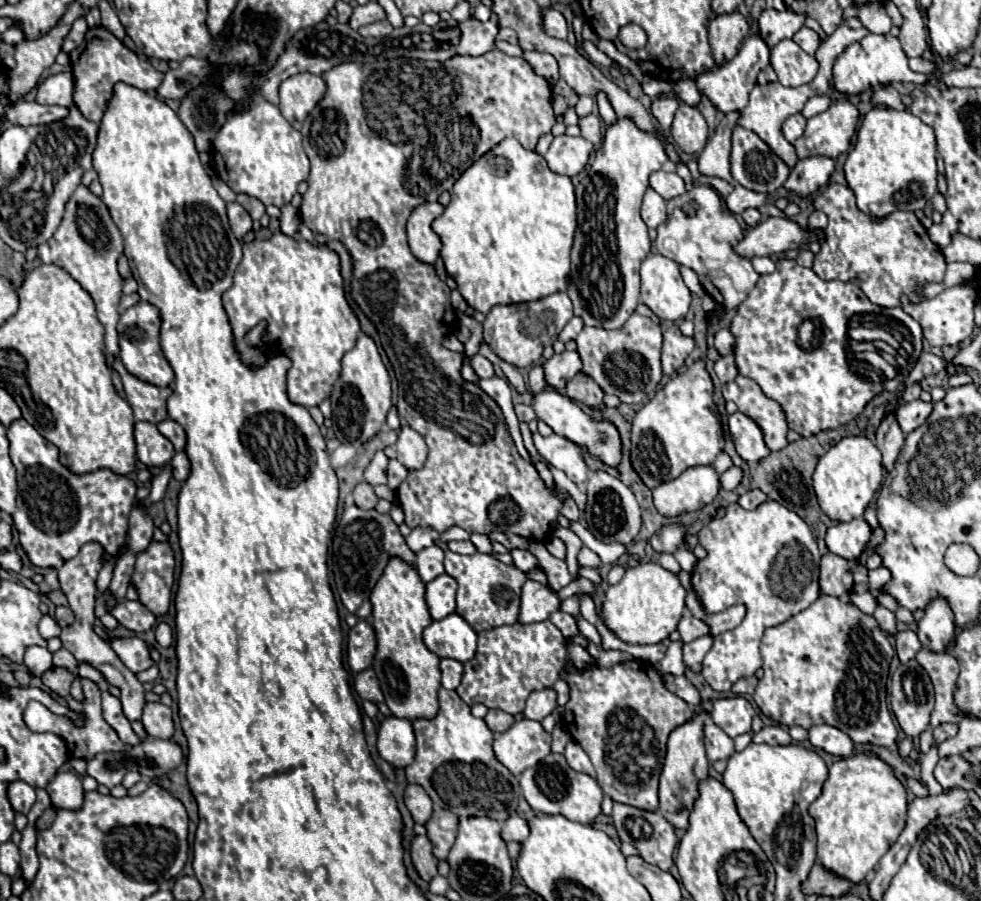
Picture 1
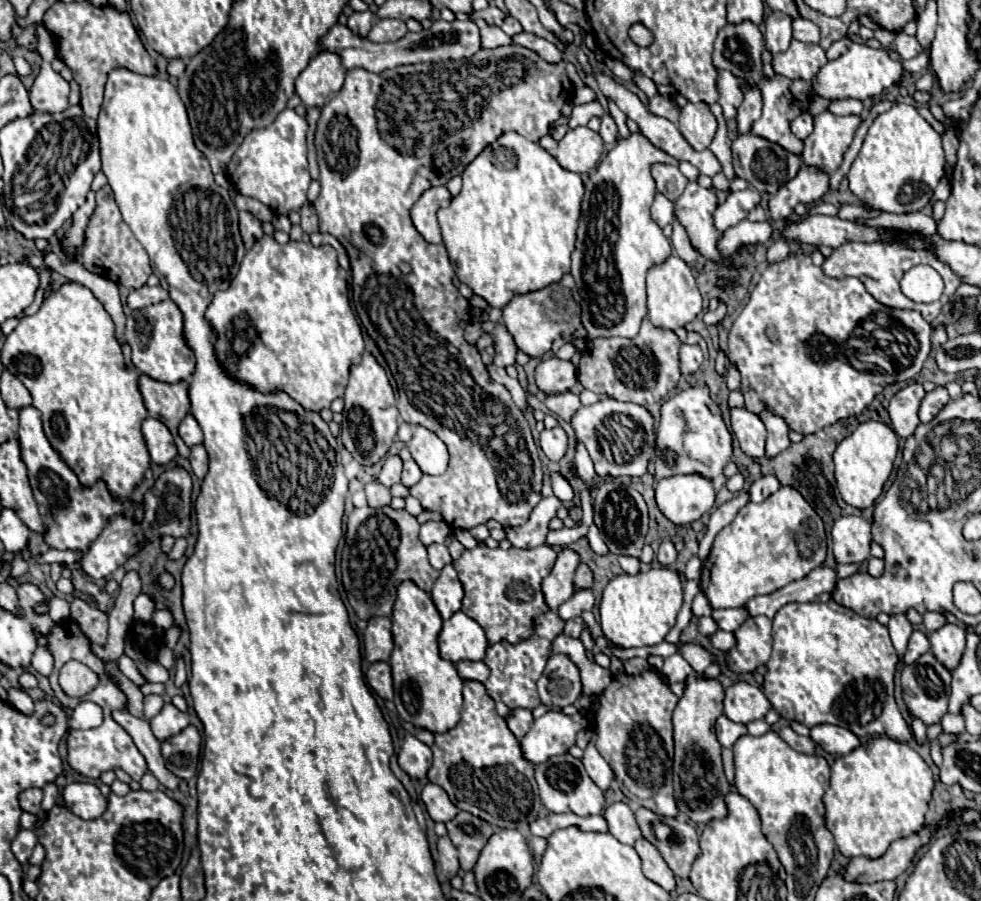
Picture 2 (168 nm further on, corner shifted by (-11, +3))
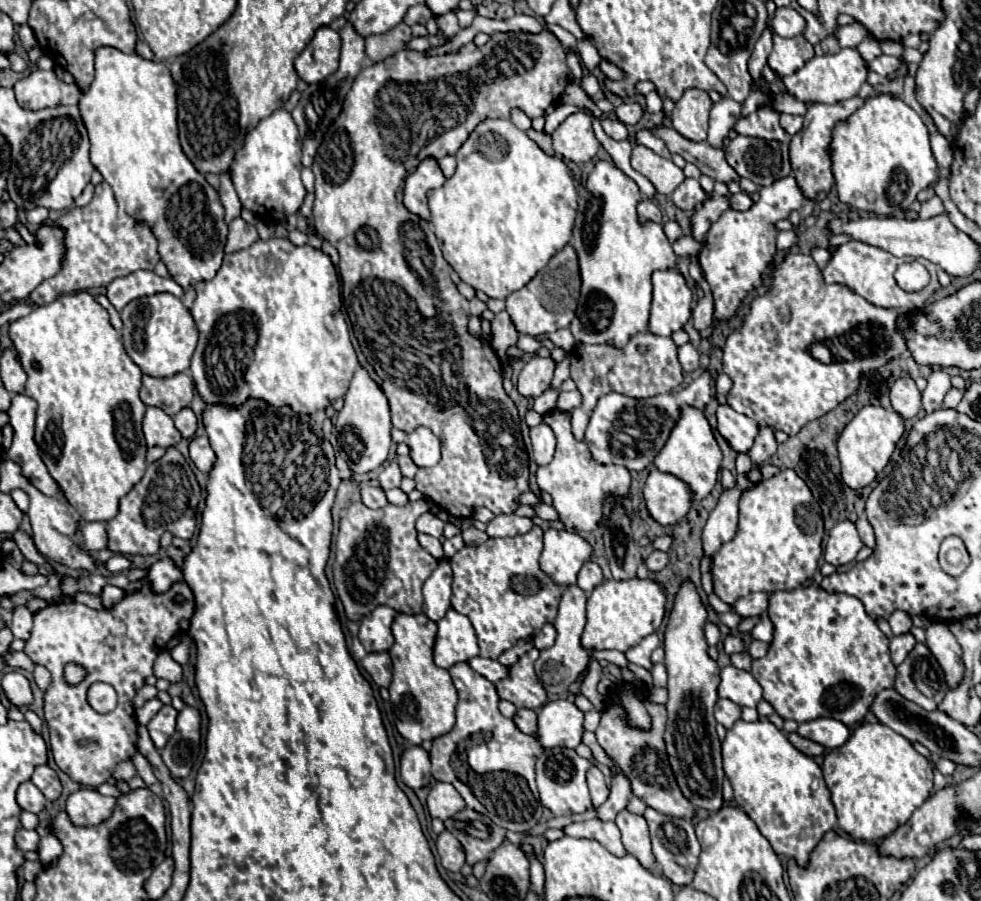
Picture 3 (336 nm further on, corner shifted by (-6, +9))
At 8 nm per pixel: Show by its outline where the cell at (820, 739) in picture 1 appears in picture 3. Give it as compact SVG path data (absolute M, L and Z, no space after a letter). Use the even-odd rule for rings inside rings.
M820 717L820 719L812 719L812 721L802 723L798 727L798 735L812 739L812 741L824 745L826 749L838 749L848 741L850 731L844 723L840 723L836 719Z

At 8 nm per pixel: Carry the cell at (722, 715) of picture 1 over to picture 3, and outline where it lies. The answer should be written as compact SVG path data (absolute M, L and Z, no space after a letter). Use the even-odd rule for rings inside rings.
M728 665L720 671L720 677L720 697L730 699L740 707L756 707L762 701L762 687L748 671L738 671L734 665Z

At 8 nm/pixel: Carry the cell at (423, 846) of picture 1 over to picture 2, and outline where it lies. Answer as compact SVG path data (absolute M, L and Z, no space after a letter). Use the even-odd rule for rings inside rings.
M447 835L441 837L437 843L437 849L439 849L439 861L441 861L443 877L447 877L447 879L455 877L459 871L459 859L457 859L457 849L453 847L451 839Z

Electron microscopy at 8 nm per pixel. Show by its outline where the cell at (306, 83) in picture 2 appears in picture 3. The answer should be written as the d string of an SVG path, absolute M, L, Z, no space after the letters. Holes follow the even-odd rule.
M322 27L318 29L310 45L296 57L294 67L304 83L316 85L338 69L338 57L340 35L330 27Z

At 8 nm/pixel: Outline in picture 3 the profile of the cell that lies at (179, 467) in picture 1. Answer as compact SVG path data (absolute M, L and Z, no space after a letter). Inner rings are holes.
M196 435L192 441L190 441L190 459L194 461L194 465L202 471L202 473L208 473L210 467L214 465L216 461L216 455L208 443L208 437L206 435Z

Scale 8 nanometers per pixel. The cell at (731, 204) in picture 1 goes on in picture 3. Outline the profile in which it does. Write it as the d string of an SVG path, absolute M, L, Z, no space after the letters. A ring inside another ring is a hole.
M712 195L706 199L706 203L702 203L702 207L696 209L696 213L692 215L692 231L694 231L694 237L698 241L702 241L702 237L708 233L710 225L714 221L720 219L720 215L724 211L730 209L730 197L728 195Z

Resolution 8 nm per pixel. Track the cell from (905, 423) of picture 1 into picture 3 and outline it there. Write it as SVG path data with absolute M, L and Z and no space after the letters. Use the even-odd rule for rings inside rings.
M934 371L928 377L928 385L922 391L922 409L926 413L932 413L936 409L942 407L942 401L946 397L946 393L950 391L950 375L946 371Z

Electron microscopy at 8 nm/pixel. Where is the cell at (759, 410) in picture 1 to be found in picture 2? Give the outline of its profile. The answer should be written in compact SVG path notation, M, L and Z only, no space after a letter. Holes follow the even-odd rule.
M765 409L763 413L761 413L761 421L765 423L765 427L767 427L767 445L765 445L765 457L767 459L771 459L771 457L775 457L775 455L779 455L781 451L785 451L787 447L789 447L789 427L787 427L787 423L781 419L781 417L777 417L773 411L769 411L769 409Z

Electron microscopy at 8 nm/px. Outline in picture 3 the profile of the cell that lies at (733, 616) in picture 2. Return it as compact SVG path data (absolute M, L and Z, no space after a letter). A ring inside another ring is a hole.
M750 593L746 597L740 597L732 605L732 611L738 613L740 617L758 617L760 613L766 613L766 605L768 605L768 593Z

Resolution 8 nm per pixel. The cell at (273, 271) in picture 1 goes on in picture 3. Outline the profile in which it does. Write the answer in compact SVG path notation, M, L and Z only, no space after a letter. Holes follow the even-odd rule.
M272 237L268 241L258 239L248 249L224 255L222 267L216 273L216 277L206 281L206 283L198 283L198 287L194 287L194 289L196 289L196 301L192 305L192 317L194 317L196 327L198 327L198 345L196 345L196 351L192 357L190 371L194 377L196 389L206 403L238 405L238 403L244 403L248 397L256 397L256 399L264 399L266 403L270 403L274 407L290 405L296 413L308 413L310 415L318 409L326 409L334 399L344 397L346 387L350 385L350 379L358 367L358 359L356 359L356 351L354 351L352 341L350 341L350 331L348 331L346 319L342 315L340 279L338 279L336 267L332 265L330 257L322 249L314 249L312 245L298 247L290 239L278 239L278 237Z

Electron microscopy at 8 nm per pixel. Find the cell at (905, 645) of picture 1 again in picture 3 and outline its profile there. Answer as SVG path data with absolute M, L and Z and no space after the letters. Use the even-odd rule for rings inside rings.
M912 633L892 637L890 639L890 653L892 653L894 665L900 665L906 659L906 655L914 649L914 645L916 645L916 639L914 639Z

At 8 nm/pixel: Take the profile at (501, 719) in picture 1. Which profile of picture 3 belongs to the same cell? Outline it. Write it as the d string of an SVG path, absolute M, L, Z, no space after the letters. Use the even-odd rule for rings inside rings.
M518 709L512 719L514 719L516 727L522 733L534 735L534 731L536 731L536 711L532 711L532 709Z

